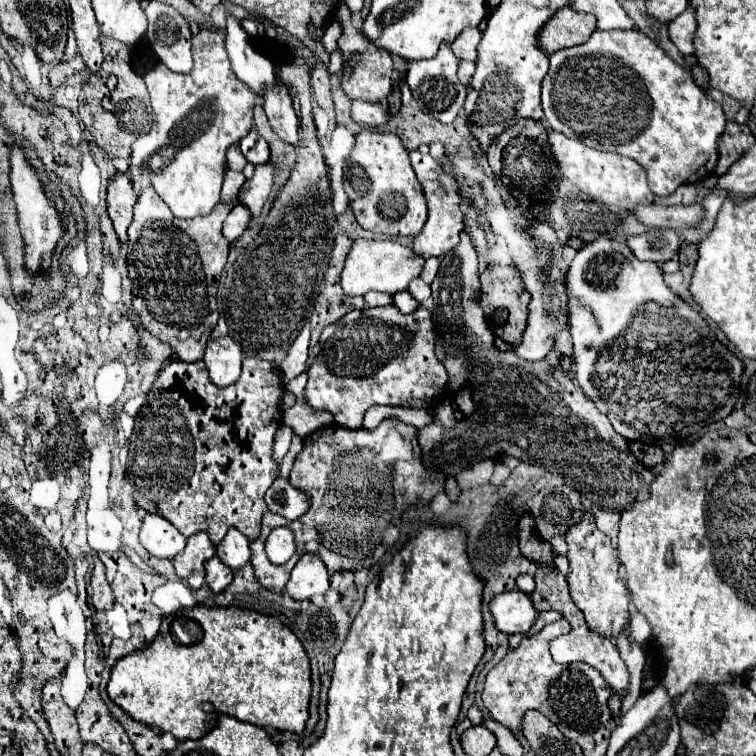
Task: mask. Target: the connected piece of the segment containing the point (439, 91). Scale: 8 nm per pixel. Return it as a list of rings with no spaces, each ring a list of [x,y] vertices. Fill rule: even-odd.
[[[445,40],[439,46],[439,52],[435,58],[409,64],[409,72],[407,72],[407,84],[411,88],[411,94],[413,94],[417,108],[421,108],[425,114],[437,118],[443,124],[451,124],[457,118],[457,114],[463,108],[465,94],[467,94],[465,86],[457,78],[457,64],[459,64],[459,60],[451,50],[451,42]]]

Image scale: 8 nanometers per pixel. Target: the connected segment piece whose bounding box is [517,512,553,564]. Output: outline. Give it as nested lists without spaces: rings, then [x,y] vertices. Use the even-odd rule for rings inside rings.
[[[523,512],[519,516],[519,528],[517,528],[517,536],[519,536],[519,548],[521,554],[527,556],[529,560],[537,562],[537,564],[553,564],[553,550],[551,544],[547,544],[543,538],[539,538],[539,534],[535,532],[535,520],[533,514]]]

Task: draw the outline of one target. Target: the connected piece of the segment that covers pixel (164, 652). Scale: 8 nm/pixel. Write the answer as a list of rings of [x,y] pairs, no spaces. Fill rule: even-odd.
[[[195,606],[195,608],[181,610],[181,612],[165,616],[163,624],[161,624],[161,630],[153,638],[153,642],[147,644],[147,648],[119,658],[117,664],[111,670],[111,678],[109,678],[109,684],[107,684],[107,694],[133,720],[143,722],[147,726],[157,726],[161,732],[171,732],[177,740],[199,740],[201,736],[205,736],[213,728],[213,718],[207,712],[203,712],[203,708],[201,708],[203,702],[211,702],[217,712],[233,716],[233,718],[237,718],[241,722],[249,722],[249,724],[255,724],[255,726],[271,726],[271,728],[281,730],[281,732],[287,730],[287,732],[293,732],[293,734],[301,734],[303,728],[305,728],[305,722],[309,718],[309,710],[307,710],[309,708],[309,696],[311,696],[309,660],[307,660],[307,654],[303,652],[303,646],[299,644],[297,636],[289,628],[285,628],[277,618],[263,616],[263,614],[257,614],[253,610],[241,610],[241,608],[219,608],[219,606],[217,608],[205,608],[205,606]]]

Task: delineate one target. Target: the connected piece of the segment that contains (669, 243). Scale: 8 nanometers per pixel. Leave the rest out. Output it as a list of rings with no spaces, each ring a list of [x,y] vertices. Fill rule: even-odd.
[[[649,228],[647,234],[627,240],[627,246],[639,260],[651,260],[661,264],[677,254],[681,238],[675,232],[659,232],[657,228]]]

